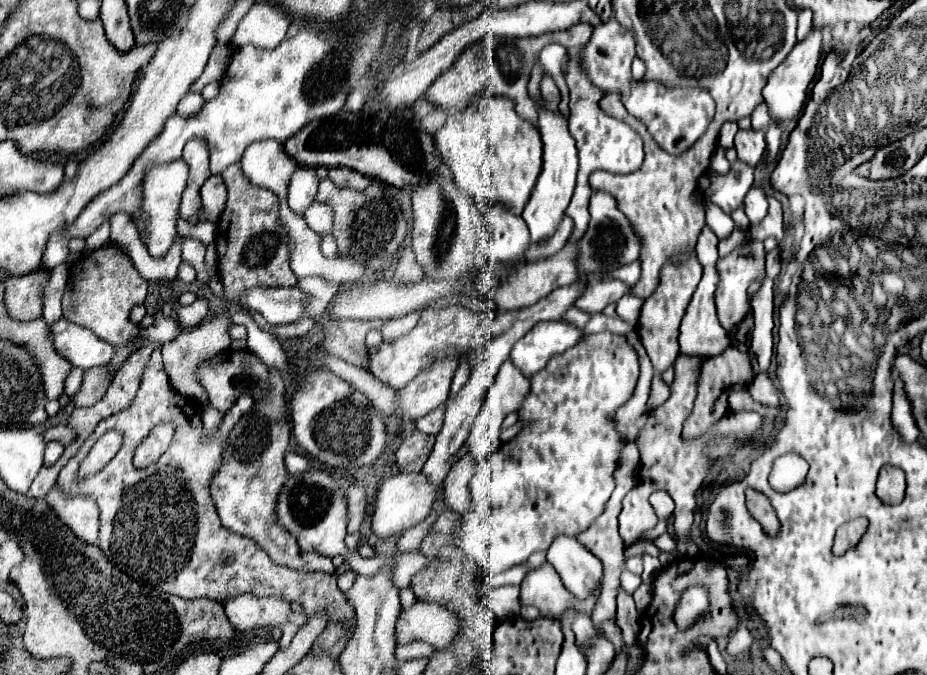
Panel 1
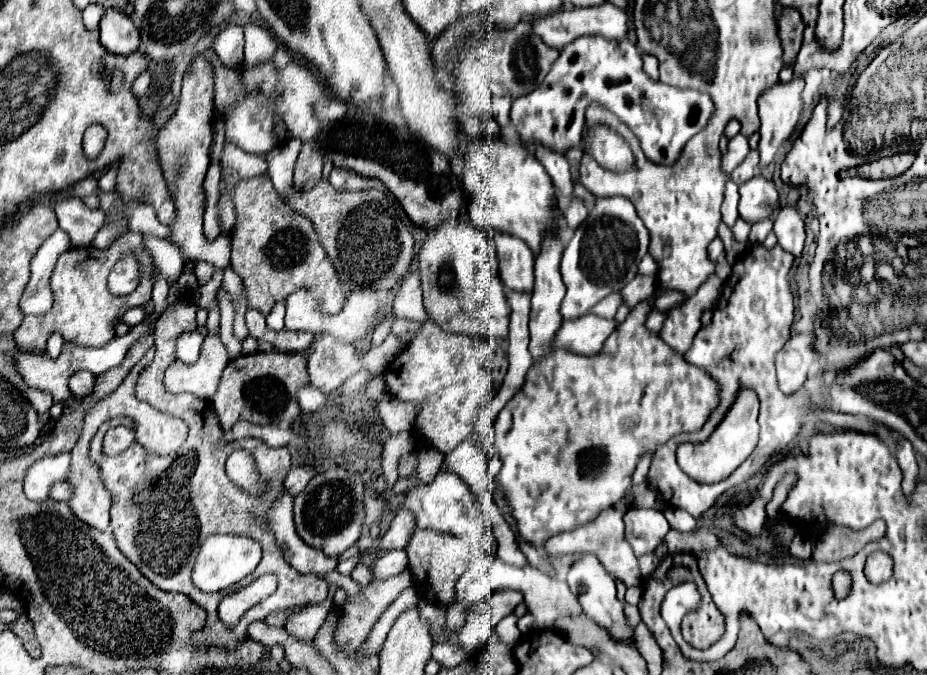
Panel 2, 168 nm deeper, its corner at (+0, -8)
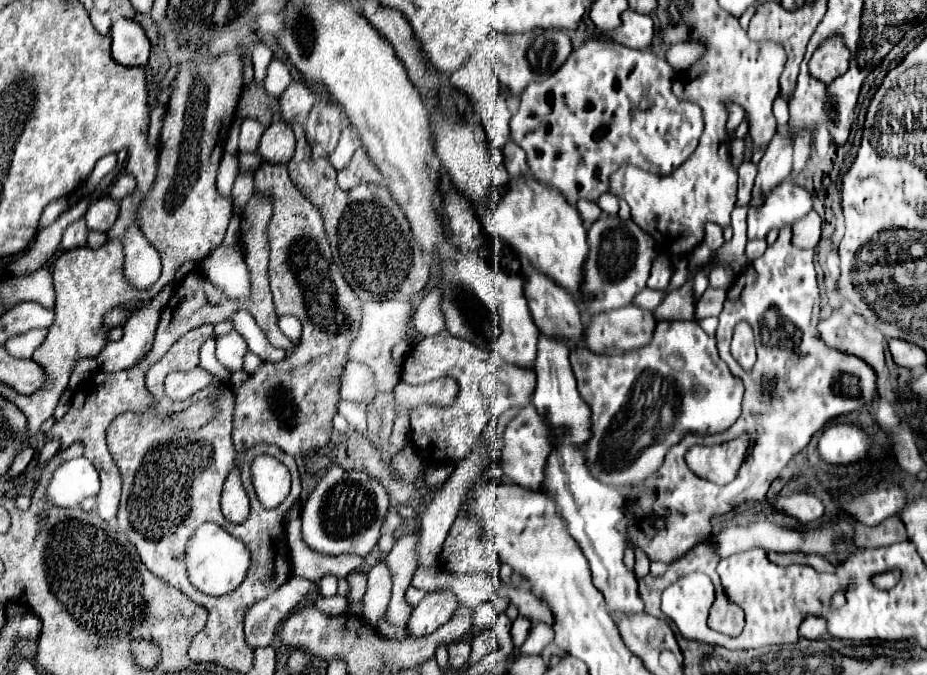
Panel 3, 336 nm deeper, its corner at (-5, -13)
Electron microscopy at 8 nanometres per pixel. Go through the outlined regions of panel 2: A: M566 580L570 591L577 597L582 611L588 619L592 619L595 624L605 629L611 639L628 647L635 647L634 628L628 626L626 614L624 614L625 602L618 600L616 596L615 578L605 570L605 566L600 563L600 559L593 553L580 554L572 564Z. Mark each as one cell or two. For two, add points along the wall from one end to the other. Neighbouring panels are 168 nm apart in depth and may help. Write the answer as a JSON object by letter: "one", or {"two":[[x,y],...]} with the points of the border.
{"A":"one"}

